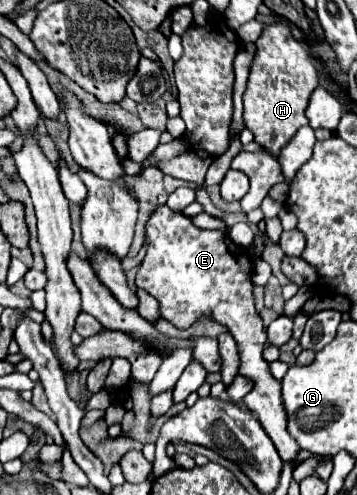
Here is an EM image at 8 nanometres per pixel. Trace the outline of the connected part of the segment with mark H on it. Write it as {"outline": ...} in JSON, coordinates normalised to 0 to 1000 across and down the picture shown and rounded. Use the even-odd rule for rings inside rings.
{"outline":[[[773,36],[768,48],[739,53],[717,81],[717,113],[683,186],[683,251],[711,267],[711,287],[739,295],[762,315],[779,315],[784,299],[829,271],[829,263],[863,251],[857,210],[891,174],[891,145],[857,89],[818,73],[801,36]]]}

